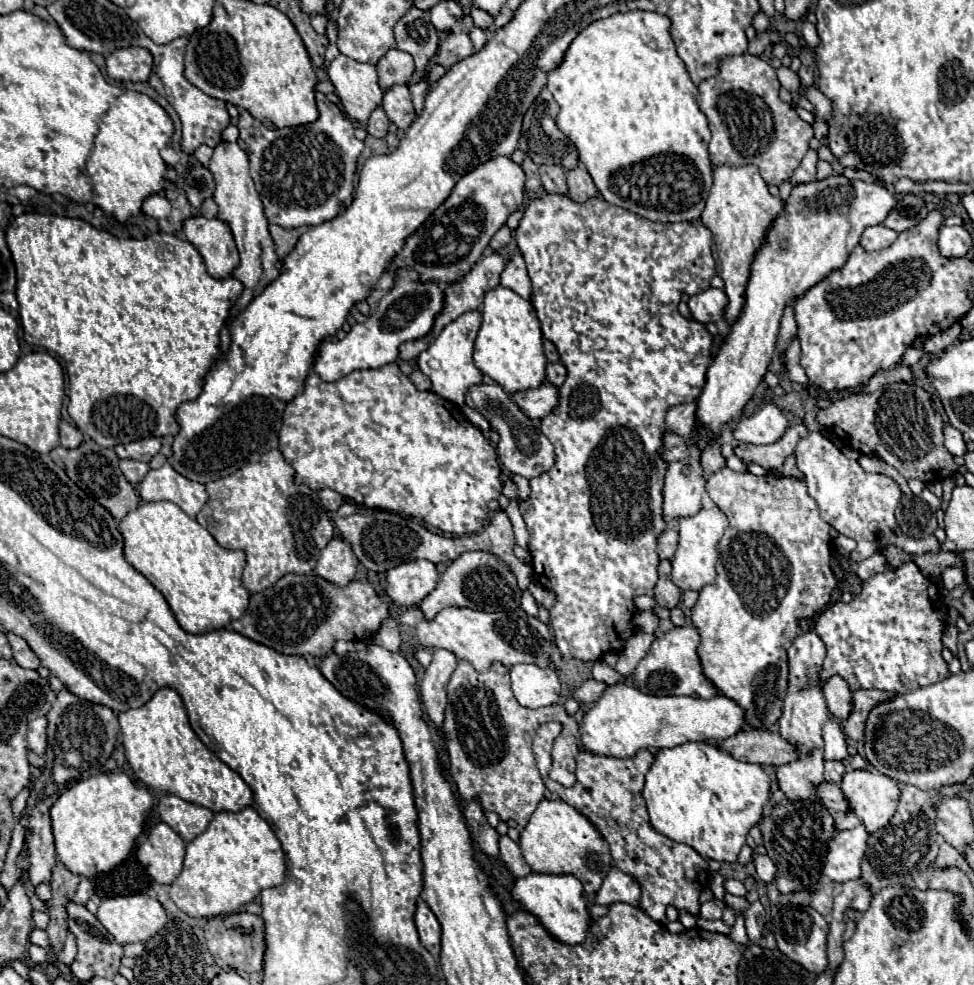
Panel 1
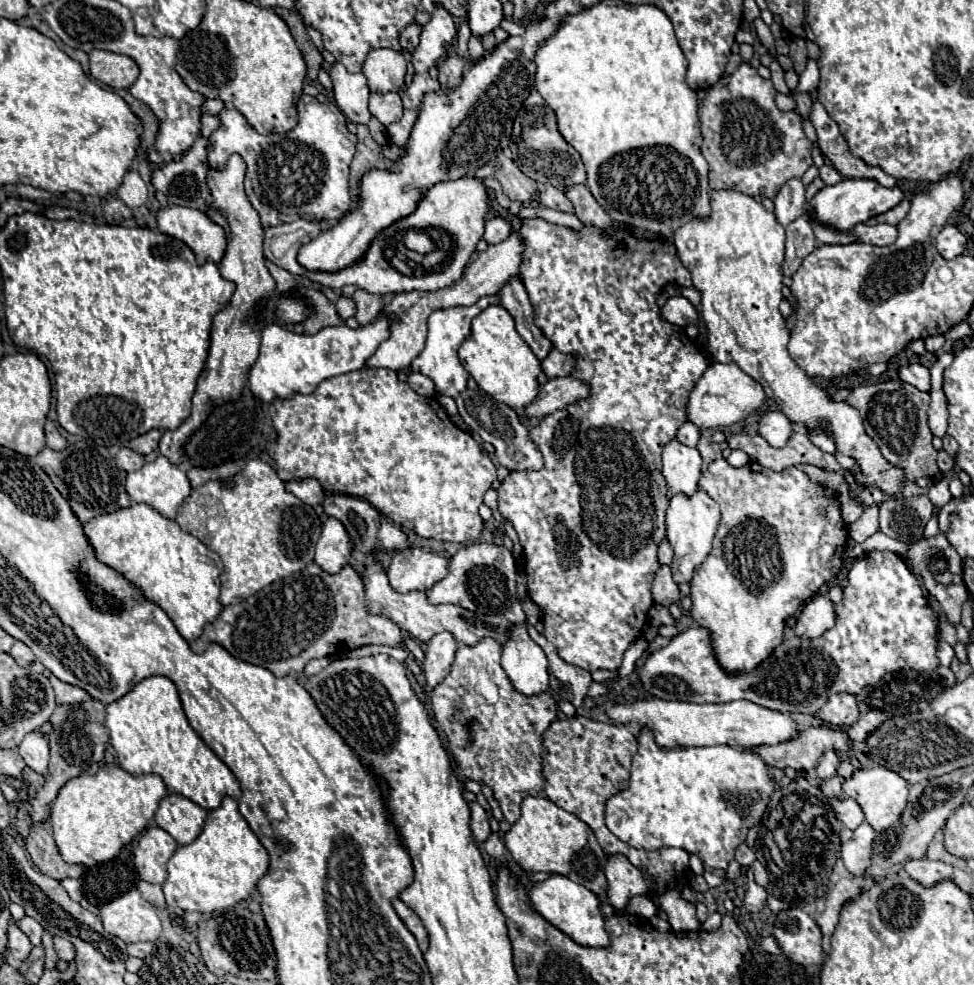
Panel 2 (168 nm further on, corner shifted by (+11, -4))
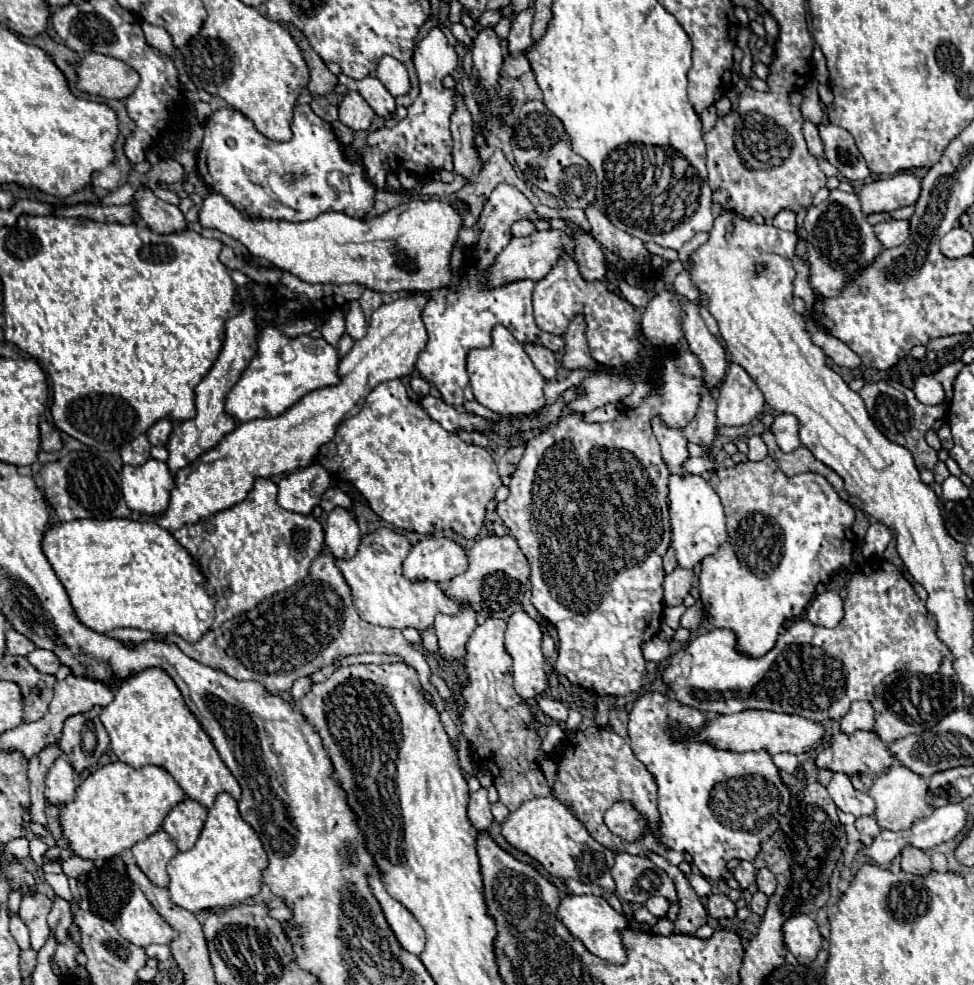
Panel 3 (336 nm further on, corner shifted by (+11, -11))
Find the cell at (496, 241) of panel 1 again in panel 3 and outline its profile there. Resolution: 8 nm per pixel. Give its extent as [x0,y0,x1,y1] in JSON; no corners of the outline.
[511,220,535,236]

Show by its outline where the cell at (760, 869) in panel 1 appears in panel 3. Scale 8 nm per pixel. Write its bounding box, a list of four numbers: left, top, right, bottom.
[757,868,775,896]

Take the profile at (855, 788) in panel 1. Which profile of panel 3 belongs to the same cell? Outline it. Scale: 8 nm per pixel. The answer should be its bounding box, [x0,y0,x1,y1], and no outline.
[867,764,933,830]

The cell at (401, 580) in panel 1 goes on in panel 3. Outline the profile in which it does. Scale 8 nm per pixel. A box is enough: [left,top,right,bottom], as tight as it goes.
[403,536,465,584]

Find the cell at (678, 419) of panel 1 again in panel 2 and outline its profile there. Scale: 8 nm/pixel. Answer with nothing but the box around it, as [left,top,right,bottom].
[689,363,765,429]

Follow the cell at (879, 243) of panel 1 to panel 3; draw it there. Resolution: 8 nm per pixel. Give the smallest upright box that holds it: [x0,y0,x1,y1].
[873,220,909,248]

